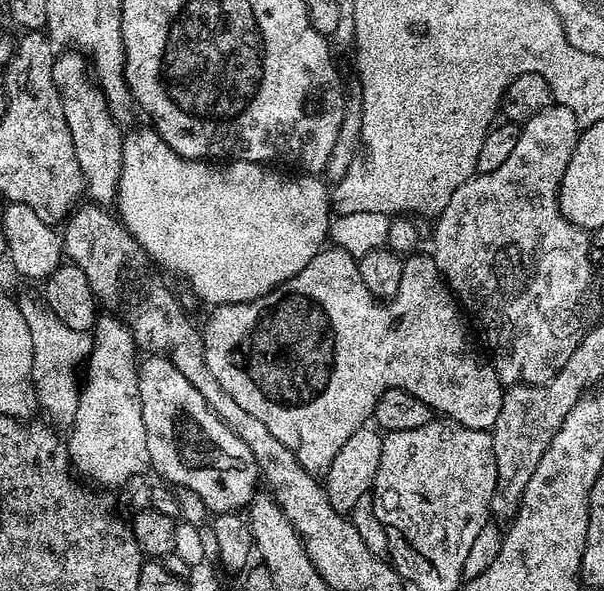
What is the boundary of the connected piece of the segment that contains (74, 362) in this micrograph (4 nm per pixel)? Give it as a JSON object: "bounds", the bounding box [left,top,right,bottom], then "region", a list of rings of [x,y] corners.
{"bounds":[17,295,93,426],"region":[[[28,295],[17,298],[19,311],[26,320],[30,339],[34,346],[34,357],[31,359],[31,377],[35,386],[39,408],[55,426],[71,426],[77,415],[78,397],[80,396],[79,371],[87,362],[93,349],[93,334],[89,331],[70,329],[59,321],[44,304]]]}

